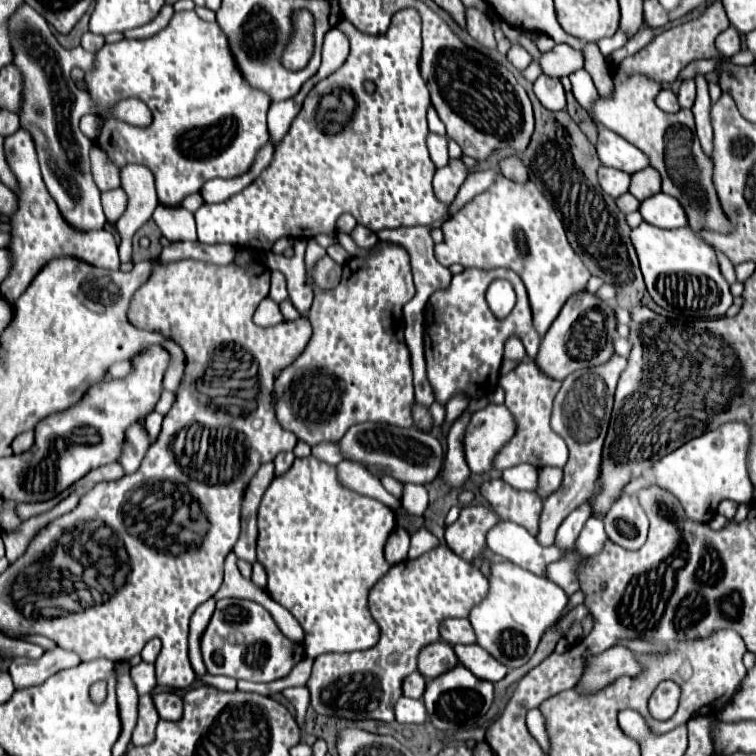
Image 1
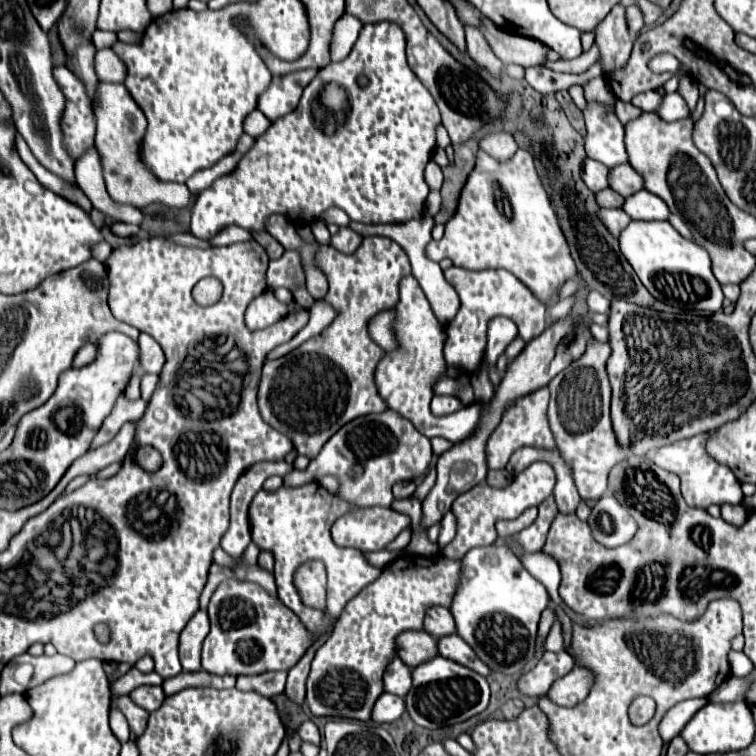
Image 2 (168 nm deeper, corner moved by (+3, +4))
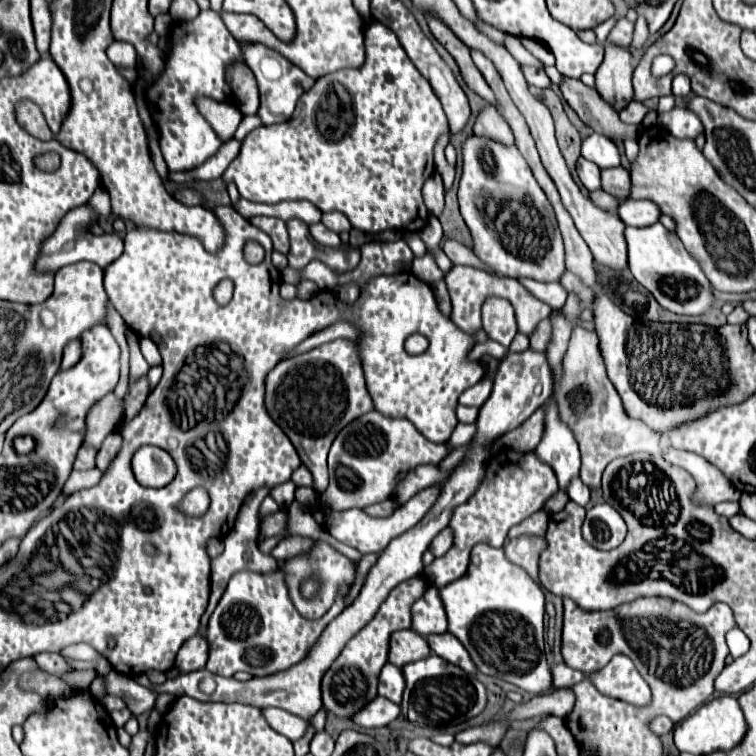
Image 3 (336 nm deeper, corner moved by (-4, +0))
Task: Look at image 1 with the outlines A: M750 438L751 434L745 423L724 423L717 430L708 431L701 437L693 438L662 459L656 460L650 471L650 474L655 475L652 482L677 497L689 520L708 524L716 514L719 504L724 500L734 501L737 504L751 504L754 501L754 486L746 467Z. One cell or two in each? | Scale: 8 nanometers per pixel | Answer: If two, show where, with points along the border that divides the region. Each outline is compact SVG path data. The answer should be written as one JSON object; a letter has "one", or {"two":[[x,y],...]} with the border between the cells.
{"A":"one"}

